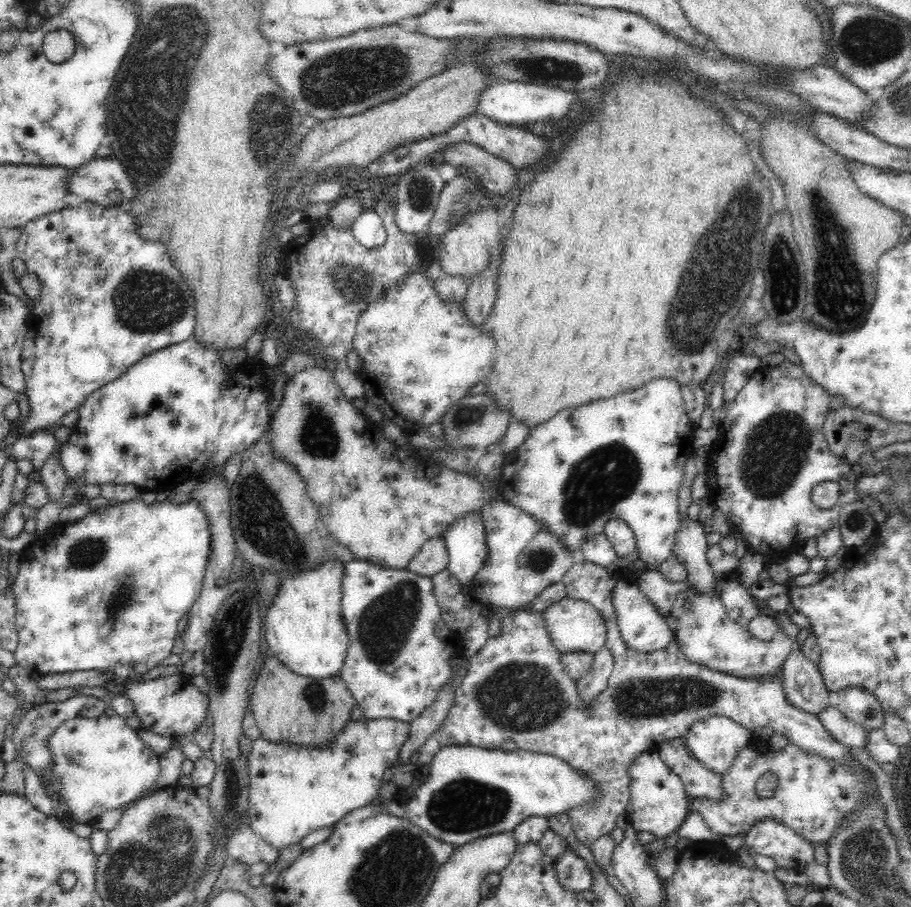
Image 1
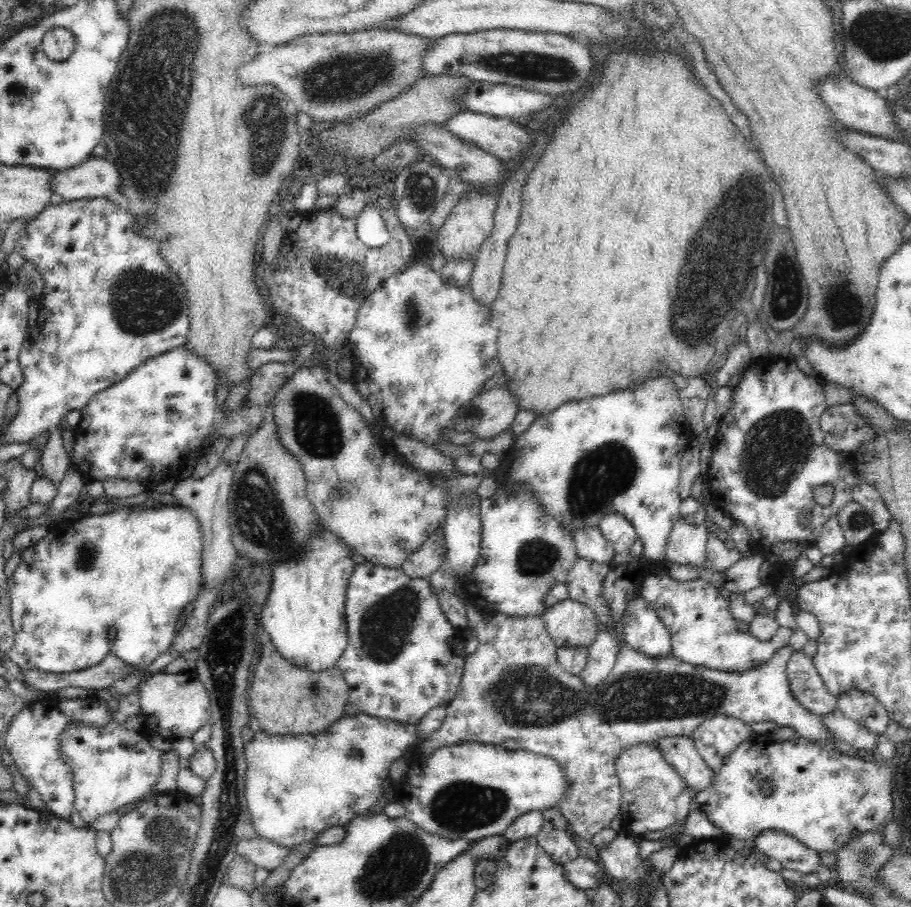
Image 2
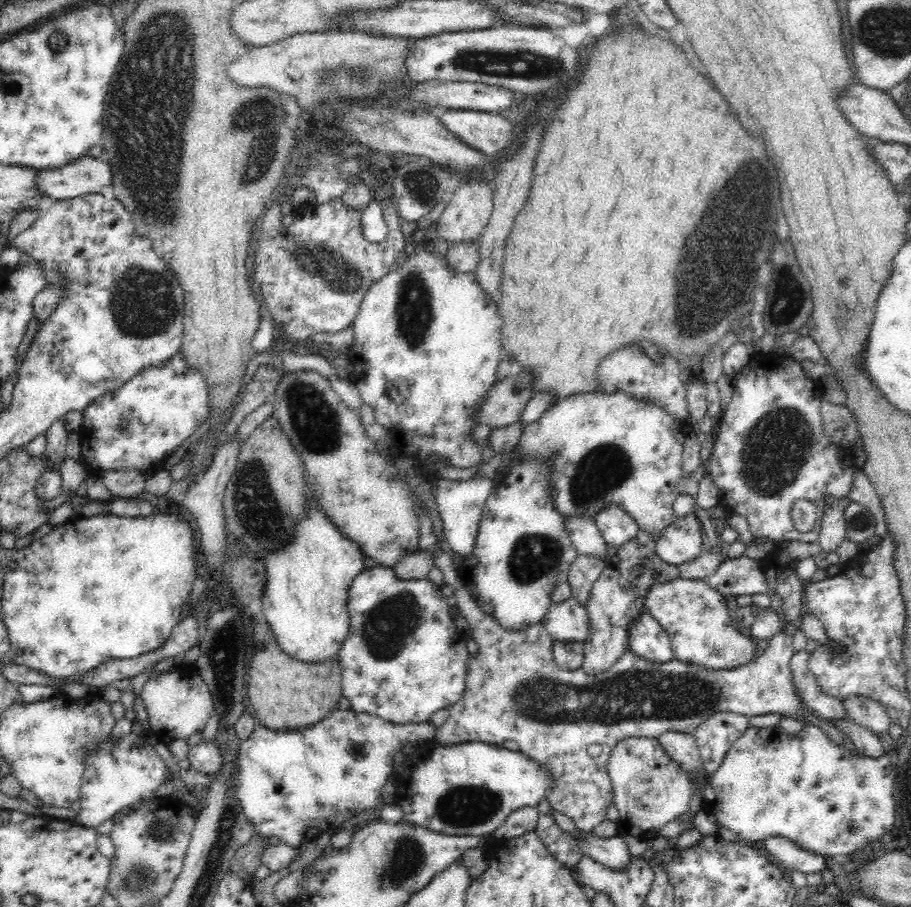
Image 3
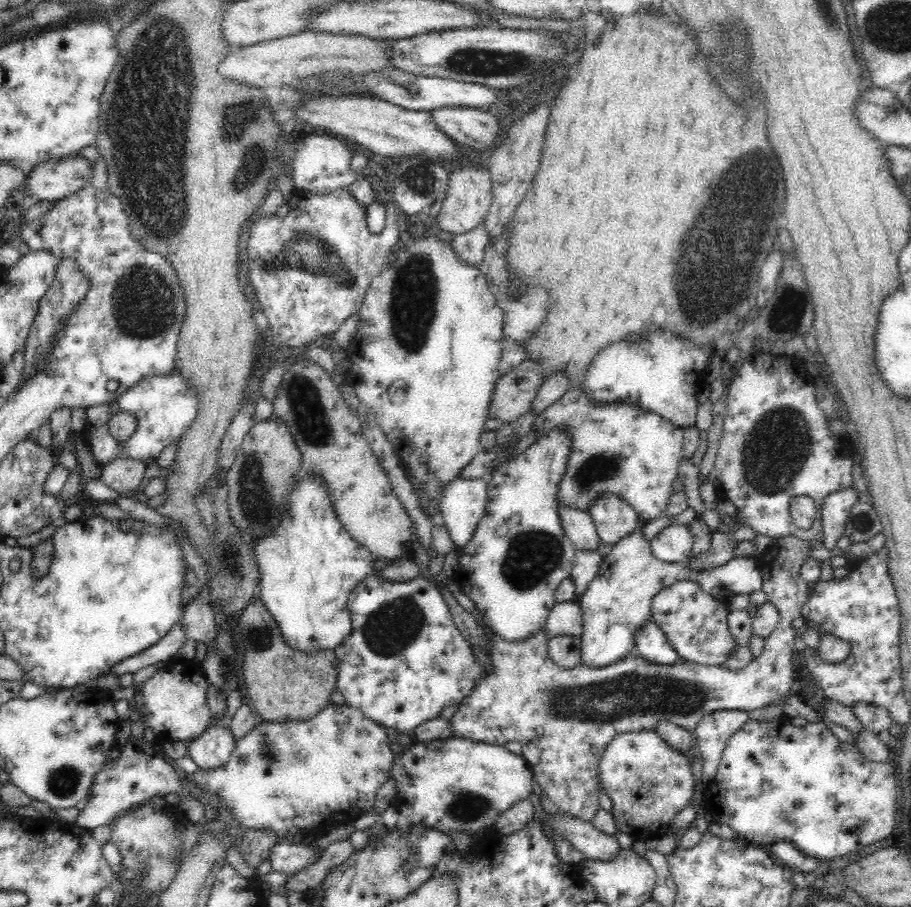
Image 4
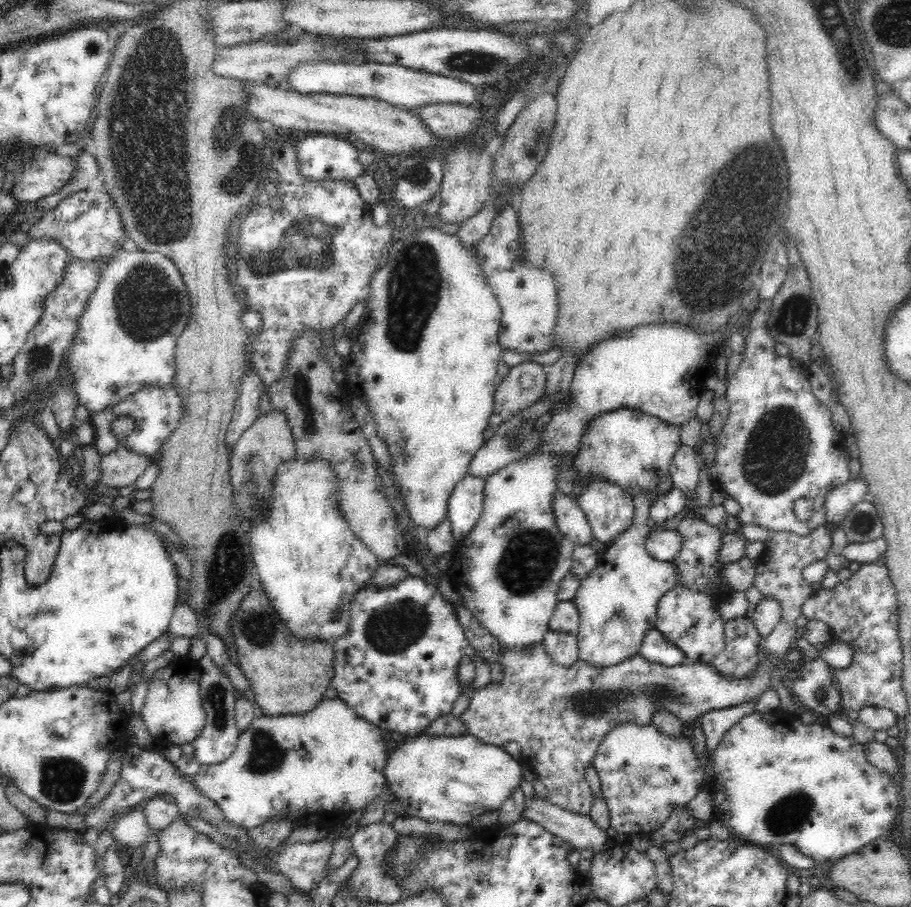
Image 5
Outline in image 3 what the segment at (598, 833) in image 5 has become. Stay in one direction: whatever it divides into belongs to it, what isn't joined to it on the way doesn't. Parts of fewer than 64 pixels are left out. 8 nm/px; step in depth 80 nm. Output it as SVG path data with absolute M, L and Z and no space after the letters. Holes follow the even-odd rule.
M580 833L577 843L584 855L588 855L606 868L618 872L627 869L634 858L622 833L609 839L600 839L594 833Z

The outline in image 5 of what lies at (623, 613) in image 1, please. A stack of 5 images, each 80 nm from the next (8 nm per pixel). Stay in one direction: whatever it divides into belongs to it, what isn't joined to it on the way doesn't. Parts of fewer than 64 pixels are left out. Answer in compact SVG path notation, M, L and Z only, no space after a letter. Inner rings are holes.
M655 626L644 634L639 656L649 662L666 667L687 662L685 655L674 644L666 641L666 638Z

